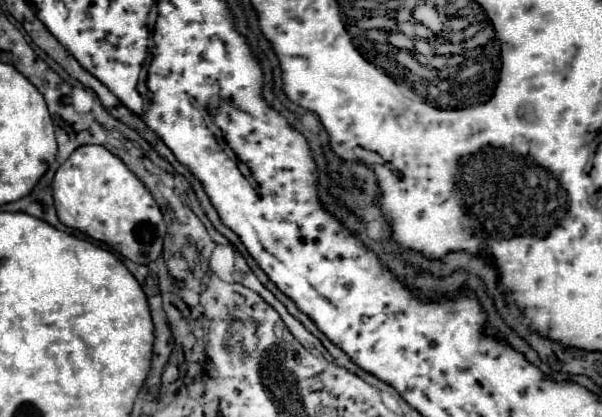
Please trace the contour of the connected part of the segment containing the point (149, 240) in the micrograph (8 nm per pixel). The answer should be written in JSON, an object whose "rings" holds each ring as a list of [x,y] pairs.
{"rings":[[[83,145],[71,153],[55,173],[53,199],[63,225],[113,247],[133,263],[149,265],[163,251],[167,227],[161,209],[135,173],[101,145]]]}

